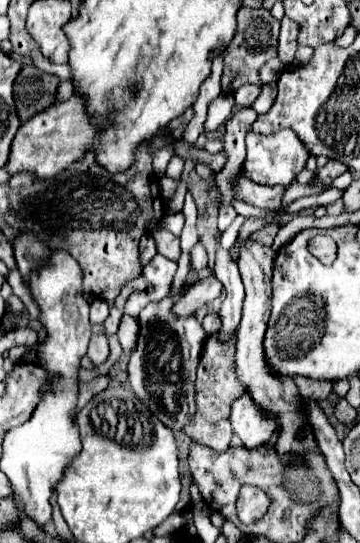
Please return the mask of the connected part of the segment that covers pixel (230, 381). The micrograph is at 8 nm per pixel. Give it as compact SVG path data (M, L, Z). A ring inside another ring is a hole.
M219 331L211 333L203 345L201 361L197 367L197 381L195 381L195 413L193 417L185 423L183 431L195 441L201 441L203 445L209 445L215 451L225 451L231 441L231 423L229 423L229 413L233 401L243 397L247 393L247 387L237 379L235 375L235 347L237 335L233 333L227 341L219 339Z

